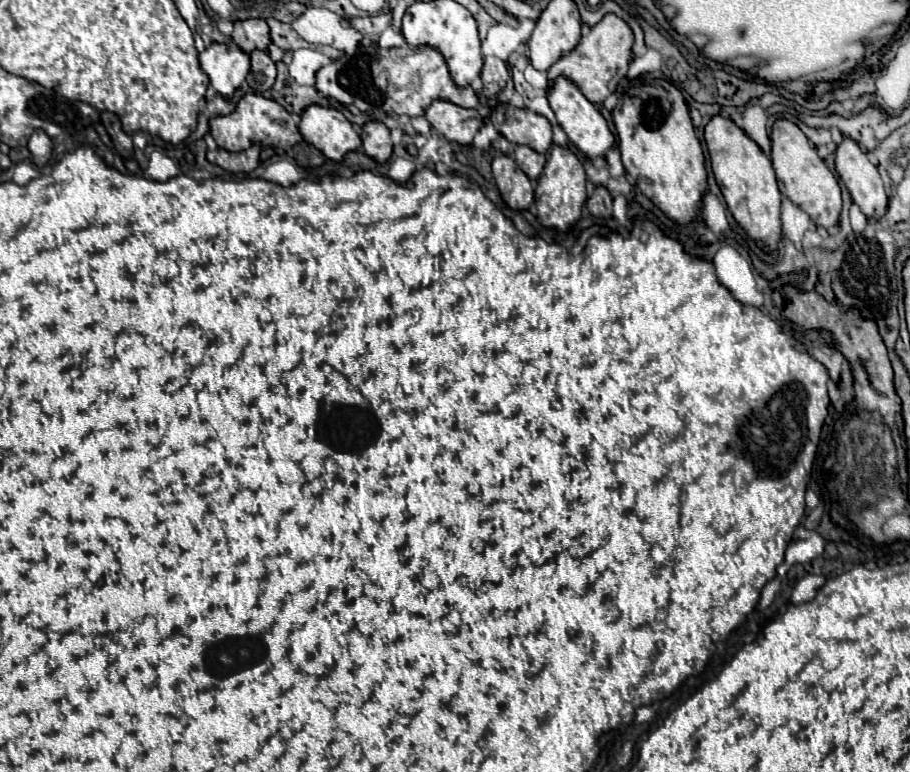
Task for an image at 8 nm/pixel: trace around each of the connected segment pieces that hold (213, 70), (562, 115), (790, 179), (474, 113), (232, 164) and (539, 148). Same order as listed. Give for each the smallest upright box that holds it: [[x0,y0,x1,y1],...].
[[199,43,249,99],[547,77,615,159],[769,119,841,229],[425,101,483,145],[207,145,261,173],[499,105,553,155]]

